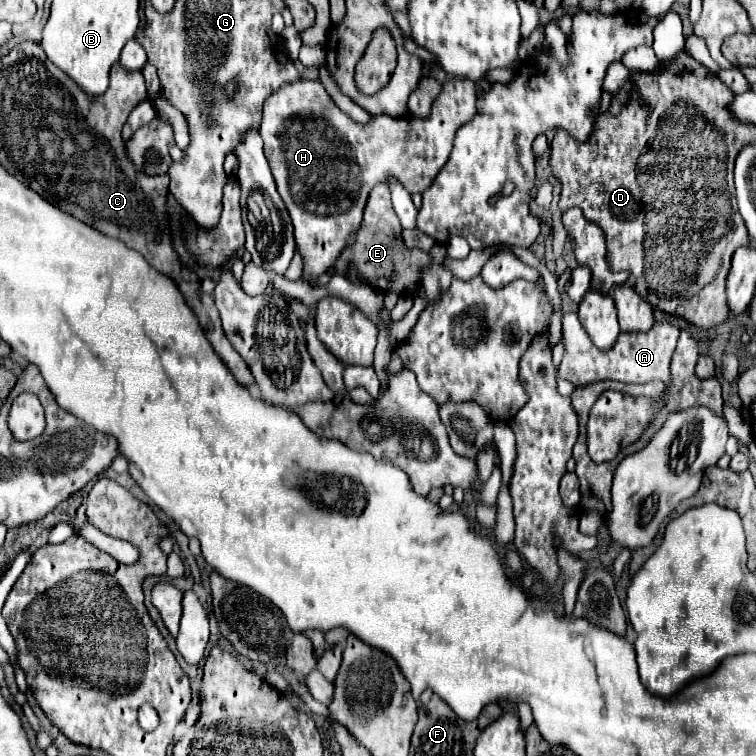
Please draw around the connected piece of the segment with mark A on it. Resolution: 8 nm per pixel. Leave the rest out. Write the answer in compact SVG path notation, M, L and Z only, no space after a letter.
M576 313L564 315L562 319L564 329L562 329L562 337L564 337L564 345L566 345L566 353L564 359L558 367L558 377L574 383L574 385L590 385L596 381L622 381L622 383L648 383L648 381L662 381L665 384L665 394L667 395L672 387L670 373L670 357L674 353L674 345L678 341L680 335L680 327L666 323L666 321L658 321L654 323L654 327L646 333L620 333L616 345L608 351L600 351L598 347L594 347L594 343L588 339L586 331L582 329Z

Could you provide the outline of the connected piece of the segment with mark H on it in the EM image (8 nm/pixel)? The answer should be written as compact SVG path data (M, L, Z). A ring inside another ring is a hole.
M302 79L282 85L276 93L272 93L272 97L268 97L268 101L264 103L260 135L264 139L266 159L276 179L278 193L286 203L286 209L294 225L298 251L304 257L302 279L306 281L308 277L316 277L334 265L344 245L352 241L350 233L362 221L362 211L370 189L378 181L386 181L388 173L396 175L410 193L422 193L448 161L456 129L472 121L474 115L476 115L476 83L468 79L446 81L442 93L436 97L432 105L432 115L426 119L414 119L414 117L394 119L378 115L366 127L354 123L346 113L342 113L320 81Z

